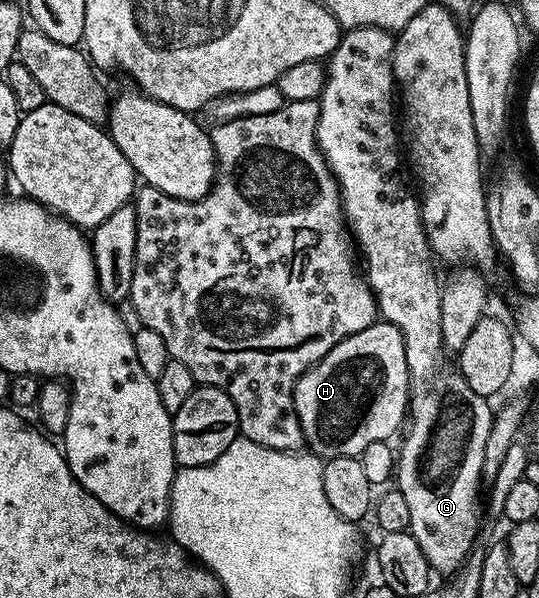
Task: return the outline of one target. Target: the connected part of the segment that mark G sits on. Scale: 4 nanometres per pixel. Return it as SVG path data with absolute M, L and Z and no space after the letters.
M353 27L351 29L345 30L343 34L341 34L340 43L337 45L337 47L335 47L335 49L332 50L331 56L326 63L324 91L322 94L320 94L320 98L318 100L320 105L320 118L316 120L316 143L318 146L320 146L320 152L324 154L324 160L326 160L326 162L328 163L328 168L332 171L332 176L336 178L336 182L340 185L340 202L342 204L344 218L346 220L347 226L350 228L350 234L354 240L355 246L358 248L359 254L362 256L363 266L364 263L366 266L368 266L368 271L366 270L366 278L369 287L372 288L373 295L375 295L376 297L376 305L379 314L382 316L383 322L394 324L395 327L397 327L397 329L399 329L399 331L402 333L402 337L404 338L404 348L406 349L406 365L408 366L408 389L410 392L410 418L407 420L406 430L403 432L403 435L405 434L404 440L401 441L400 447L398 443L398 454L396 457L396 465L394 468L394 483L395 486L402 493L402 497L406 497L406 505L410 509L410 525L408 526L408 530L411 531L412 536L414 537L414 541L418 541L418 545L422 545L422 553L426 553L426 561L428 562L429 568L431 568L433 572L441 571L441 573L444 575L455 576L457 572L459 572L460 568L463 567L465 563L467 563L469 555L472 554L478 542L478 536L476 536L476 534L478 534L480 531L480 511L482 515L482 491L480 495L480 487L482 488L482 461L486 457L486 437L490 437L490 433L492 432L492 416L494 414L494 411L493 408L488 408L489 400L483 395L474 393L474 389L470 389L470 385L466 385L466 381L462 376L460 376L459 370L457 370L457 368L453 366L453 364L452 367L450 364L448 364L449 356L444 350L444 342L442 341L442 317L440 316L440 292L442 290L442 283L441 280L436 280L435 265L437 266L437 264L434 262L432 246L428 244L428 234L424 231L424 222L420 220L420 204L418 202L417 196L413 194L413 192L412 195L410 192L408 192L408 187L406 184L404 184L403 177L400 176L400 159L402 163L402 135L401 132L398 130L398 107L397 104L396 107L394 104L392 104L392 95L394 99L394 92L397 90L396 78L394 77L394 73L392 72L393 42L393 36L389 34L389 32L385 31L383 27Z

